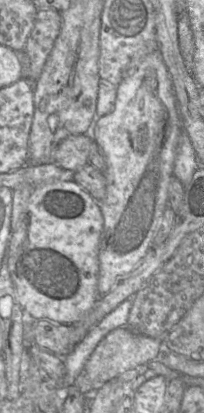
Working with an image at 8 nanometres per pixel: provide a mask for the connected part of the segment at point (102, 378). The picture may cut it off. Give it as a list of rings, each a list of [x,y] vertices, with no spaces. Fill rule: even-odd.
[[[127,326],[116,328],[99,342],[73,385],[82,394],[98,391],[107,382],[118,378],[125,371],[159,359],[161,354],[162,341],[137,334]]]

